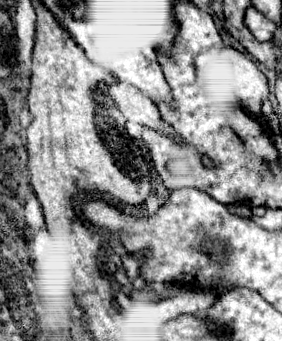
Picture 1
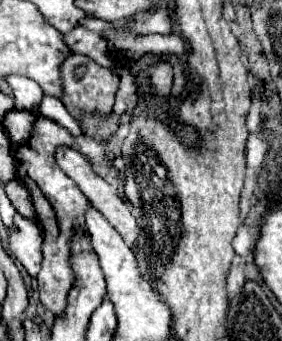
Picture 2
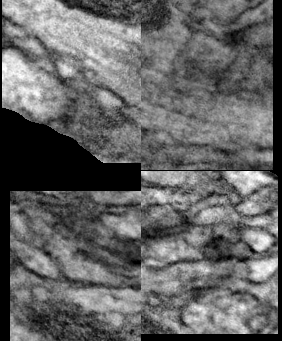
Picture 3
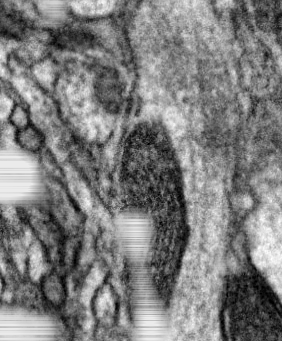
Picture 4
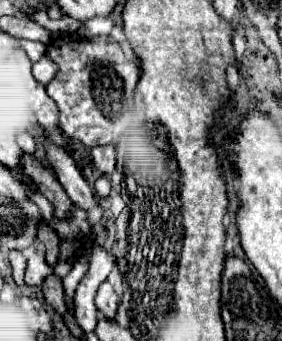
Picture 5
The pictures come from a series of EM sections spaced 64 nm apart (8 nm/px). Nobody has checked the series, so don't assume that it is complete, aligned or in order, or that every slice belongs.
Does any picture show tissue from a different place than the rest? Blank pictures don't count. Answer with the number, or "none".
none

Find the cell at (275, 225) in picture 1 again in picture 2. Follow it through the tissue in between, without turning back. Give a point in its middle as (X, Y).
(26, 93)

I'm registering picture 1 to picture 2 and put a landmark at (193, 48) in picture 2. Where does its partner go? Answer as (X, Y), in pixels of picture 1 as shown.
(117, 301)

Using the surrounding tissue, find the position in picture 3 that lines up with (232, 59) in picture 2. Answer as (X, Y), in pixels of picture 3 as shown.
(188, 131)

